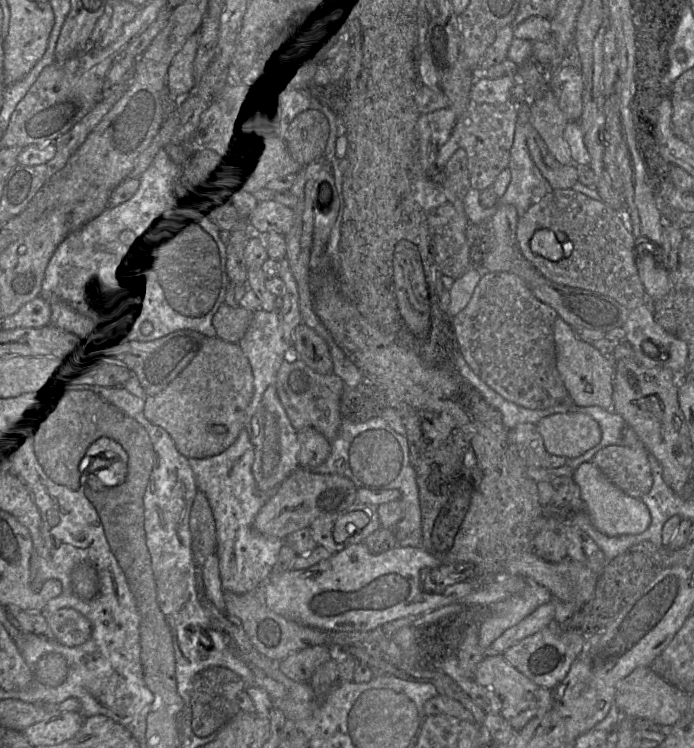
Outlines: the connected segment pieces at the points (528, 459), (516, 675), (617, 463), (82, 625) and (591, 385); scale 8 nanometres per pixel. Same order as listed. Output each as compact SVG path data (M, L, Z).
M520 423L514 429L514 443L527 467L552 469L562 467L567 458L549 453L535 424Z
M503 655L484 656L475 671L476 682L492 689L503 701L500 715L515 732L520 731L535 717L547 713L553 707L550 689L538 686L512 666Z
M626 425L622 430L621 445L602 448L592 462L625 494L641 499L653 485L648 454L636 432Z
M61 608L46 613L45 619L58 643L74 647L86 642L92 633L90 621L72 608Z
M558 316L554 323L554 343L557 370L568 392L569 400L577 406L599 406L613 410L615 364L592 344L582 341L574 328Z

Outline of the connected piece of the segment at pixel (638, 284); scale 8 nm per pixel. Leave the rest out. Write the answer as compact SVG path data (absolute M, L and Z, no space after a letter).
M552 189L519 217L517 247L548 280L616 300L633 310L649 302L637 266L637 242L624 213L570 189Z

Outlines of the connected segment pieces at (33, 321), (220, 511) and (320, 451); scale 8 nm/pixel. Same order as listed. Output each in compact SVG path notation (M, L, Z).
M39 295L23 305L16 313L2 318L2 328L40 328L50 324L51 304Z
M245 429L222 453L208 458L188 458L197 488L206 495L215 519L222 589L240 595L258 588L271 577L279 552L286 543L283 539L260 534L252 527L255 516L276 492L258 489L252 473L253 461L254 448Z
M311 427L297 431L299 442L299 464L312 470L321 465L331 452L331 441Z

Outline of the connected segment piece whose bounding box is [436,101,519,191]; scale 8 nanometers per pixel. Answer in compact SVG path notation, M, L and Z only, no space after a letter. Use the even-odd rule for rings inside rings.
M510 101L497 105L471 103L458 117L449 139L440 148L436 164L439 167L446 167L447 162L458 149L465 150L471 187L484 191L493 185L504 169L509 167L518 114L519 107Z

